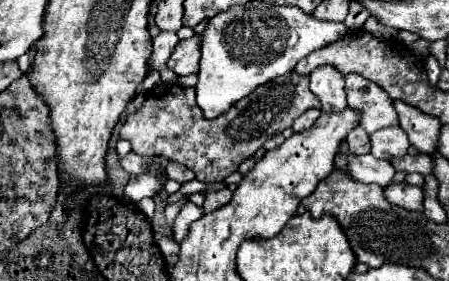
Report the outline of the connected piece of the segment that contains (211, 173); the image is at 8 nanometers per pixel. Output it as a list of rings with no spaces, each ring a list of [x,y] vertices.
[[[287,72],[267,84],[261,84],[255,92],[213,120],[203,116],[195,102],[193,88],[159,82],[147,92],[143,106],[129,114],[121,124],[119,138],[129,140],[133,152],[141,156],[155,154],[167,160],[177,160],[193,170],[197,180],[207,184],[233,174],[245,158],[253,156],[271,136],[291,128],[293,120],[309,108],[321,108],[321,102],[309,90],[309,76],[301,76],[297,72]]]

